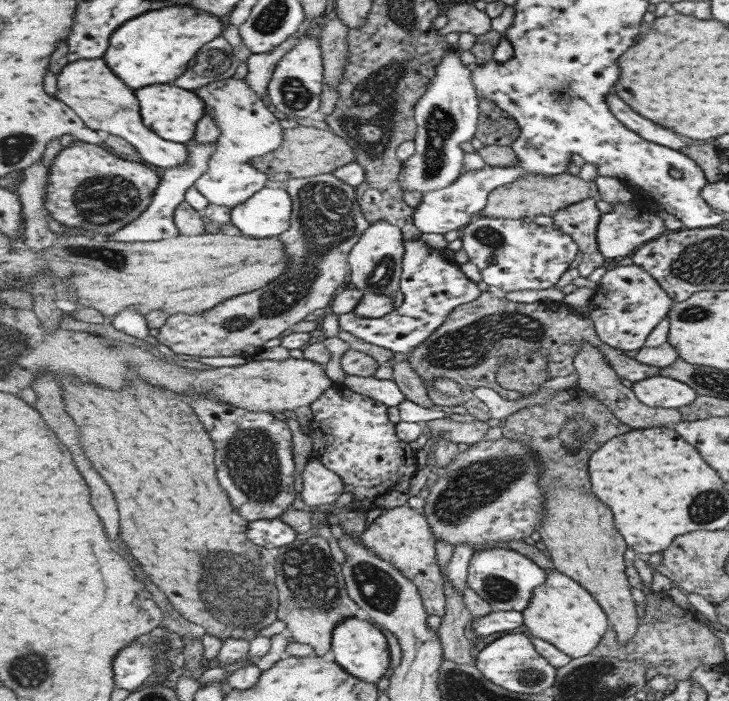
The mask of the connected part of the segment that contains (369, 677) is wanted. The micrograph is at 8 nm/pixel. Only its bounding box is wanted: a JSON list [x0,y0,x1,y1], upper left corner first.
[331,615,392,684]

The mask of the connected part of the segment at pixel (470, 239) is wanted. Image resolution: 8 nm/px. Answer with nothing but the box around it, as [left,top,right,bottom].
[463,216,580,292]

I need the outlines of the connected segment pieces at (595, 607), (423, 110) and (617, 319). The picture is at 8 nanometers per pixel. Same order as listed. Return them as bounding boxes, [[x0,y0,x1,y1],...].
[[522,567,610,658],[400,46,481,198],[588,264,674,353]]

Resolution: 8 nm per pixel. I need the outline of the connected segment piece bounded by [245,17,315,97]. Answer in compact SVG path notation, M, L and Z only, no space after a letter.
M306 17L301 28L293 36L289 37L289 40L285 41L283 45L279 46L279 48L269 53L252 54L249 57L247 62L248 73L245 76L245 81L251 85L251 89L259 93L259 97L268 95L268 86L279 60L301 42L299 38L309 36L309 32L313 30L313 26L315 26L315 20L311 19L311 17Z

